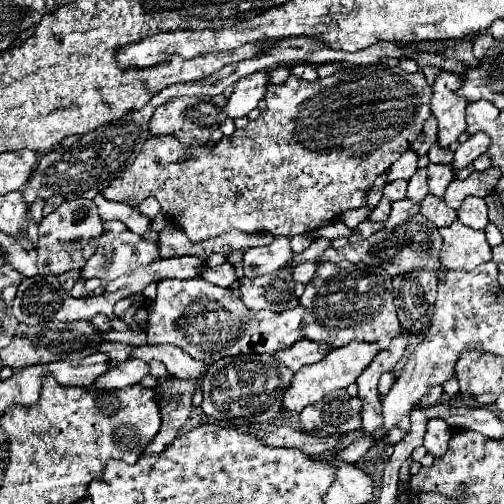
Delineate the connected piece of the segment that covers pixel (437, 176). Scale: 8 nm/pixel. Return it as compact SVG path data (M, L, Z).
M427 165L427 175L429 175L429 193L435 197L441 197L447 189L447 185L455 179L455 175L451 175L451 167L449 165Z

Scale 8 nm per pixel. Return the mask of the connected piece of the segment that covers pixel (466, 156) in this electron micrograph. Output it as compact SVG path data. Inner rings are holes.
M477 133L477 135L469 137L469 139L467 139L465 143L461 143L459 149L455 151L455 157L453 157L453 163L451 163L453 171L457 173L459 169L467 167L475 157L479 157L481 153L485 153L487 147L489 147L489 139L487 139L487 135Z

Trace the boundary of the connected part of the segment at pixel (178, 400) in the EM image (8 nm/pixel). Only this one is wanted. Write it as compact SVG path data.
M175 375L157 379L153 399L161 411L161 429L155 439L145 447L143 455L161 455L169 443L177 437L183 423L189 419L193 409L193 395L201 379L179 379Z

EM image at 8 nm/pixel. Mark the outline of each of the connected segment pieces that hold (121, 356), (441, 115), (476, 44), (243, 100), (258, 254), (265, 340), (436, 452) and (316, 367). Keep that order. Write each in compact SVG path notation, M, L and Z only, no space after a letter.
M101 343L97 347L99 353L105 353L111 357L111 363L121 363L129 357L131 353L131 345L125 345L125 343Z
M441 71L433 83L433 95L431 95L431 111L439 123L439 147L449 147L457 137L465 131L465 107L467 101L459 95L455 95L455 89L459 89L463 83L461 75L445 73Z
M481 33L481 35L475 35L473 37L473 55L477 57L477 59L483 59L483 55L487 55L487 51L489 51L489 47L493 45L493 35L489 35L489 33Z
M259 71L237 81L233 93L227 99L225 115L237 119L247 115L251 109L255 109L267 91L267 79L269 79L267 71Z
M285 236L275 238L267 247L253 247L243 255L245 277L255 279L265 273L284 267L293 257L290 239Z
M163 279L157 283L157 297L153 305L147 305L147 341L151 345L163 345L171 343L187 351L193 359L205 361L207 365L213 363L219 357L233 357L241 353L257 353L257 355L273 355L279 349L291 347L301 335L301 319L303 319L303 307L287 309L283 313L273 313L273 311L247 311L243 307L239 289L223 289L219 285L207 283L205 279L193 279L193 281L179 281L179 279Z
M431 419L427 423L427 433L425 433L425 449L433 455L433 457L439 457L447 451L447 445L449 445L449 439L451 439L453 431L451 427L445 423L445 419Z
M353 341L345 347L339 349L331 349L321 361L313 363L313 365L305 365L301 367L295 375L293 375L293 383L283 389L283 411L289 413L301 413L307 405L323 399L323 395L335 391L335 389L345 389L351 383L355 383L355 379L363 373L363 369L371 363L371 359L377 355L377 347L371 343L359 343Z

